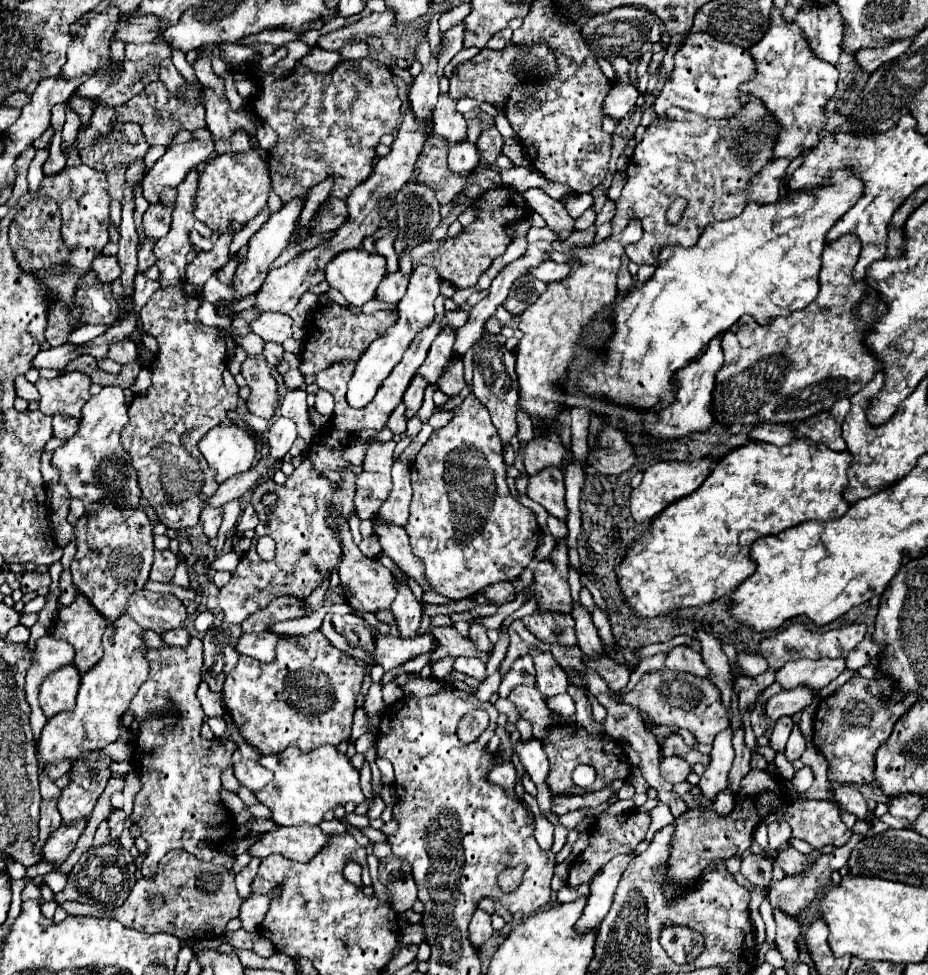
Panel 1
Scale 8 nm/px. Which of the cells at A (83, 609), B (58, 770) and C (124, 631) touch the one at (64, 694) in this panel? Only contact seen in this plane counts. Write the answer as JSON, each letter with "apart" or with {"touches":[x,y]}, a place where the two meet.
{"A":{"touches":[77,668]},"B":"apart","C":{"touches":[75,701]}}

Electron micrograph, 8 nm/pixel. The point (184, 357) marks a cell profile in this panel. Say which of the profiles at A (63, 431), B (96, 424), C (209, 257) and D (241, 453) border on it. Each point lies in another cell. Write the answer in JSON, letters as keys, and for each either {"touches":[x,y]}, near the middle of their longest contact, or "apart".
{"A":"apart","B":{"touches":[128,454]},"C":{"touches":[185,295]},"D":{"touches":[202,453]}}

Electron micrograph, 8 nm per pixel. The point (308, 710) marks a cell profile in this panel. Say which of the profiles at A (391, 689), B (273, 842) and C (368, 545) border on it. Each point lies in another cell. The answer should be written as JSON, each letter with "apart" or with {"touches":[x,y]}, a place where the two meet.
{"A":"apart","B":"apart","C":"apart"}

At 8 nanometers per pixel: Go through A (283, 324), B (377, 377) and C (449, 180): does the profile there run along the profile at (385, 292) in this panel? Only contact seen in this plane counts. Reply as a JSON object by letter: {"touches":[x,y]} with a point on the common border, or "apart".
{"A":"apart","B":{"touches":[404,292]},"C":"apart"}

